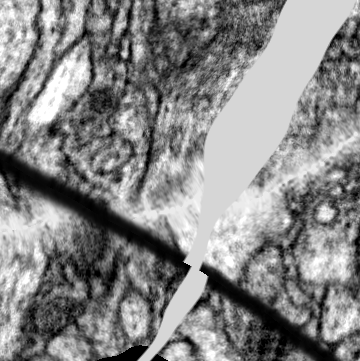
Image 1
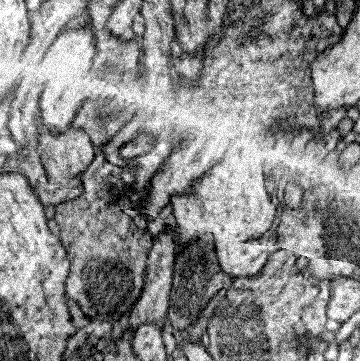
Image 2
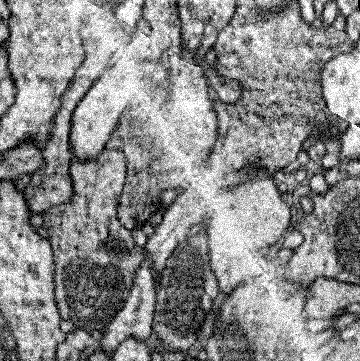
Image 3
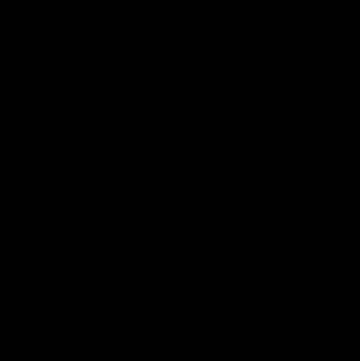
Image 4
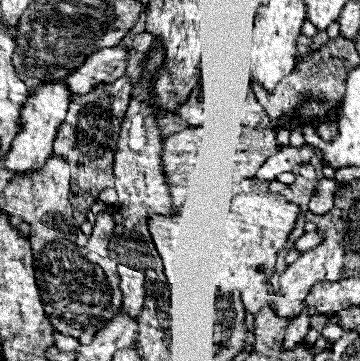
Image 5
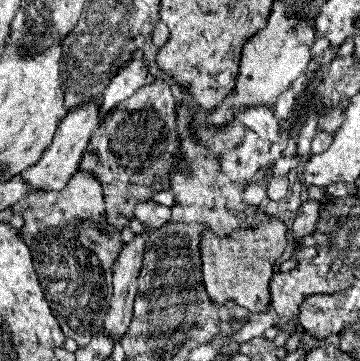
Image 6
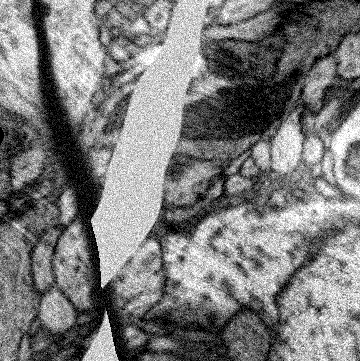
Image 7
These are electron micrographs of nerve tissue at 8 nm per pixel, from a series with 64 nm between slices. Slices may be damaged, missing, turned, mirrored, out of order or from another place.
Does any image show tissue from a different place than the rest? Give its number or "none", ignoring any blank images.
7

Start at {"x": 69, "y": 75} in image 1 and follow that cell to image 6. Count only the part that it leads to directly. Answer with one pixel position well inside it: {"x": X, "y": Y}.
{"x": 52, "y": 173}

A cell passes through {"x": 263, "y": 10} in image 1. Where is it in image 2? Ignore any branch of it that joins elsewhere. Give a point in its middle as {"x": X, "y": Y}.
{"x": 256, "y": 82}

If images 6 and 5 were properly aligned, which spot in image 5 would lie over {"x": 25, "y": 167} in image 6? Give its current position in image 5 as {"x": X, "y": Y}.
{"x": 3, "y": 159}

